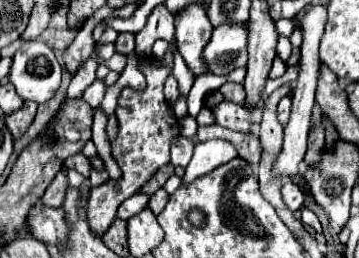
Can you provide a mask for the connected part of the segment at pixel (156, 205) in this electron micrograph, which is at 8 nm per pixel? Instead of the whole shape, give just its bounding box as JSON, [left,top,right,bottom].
[148,190,168,216]

